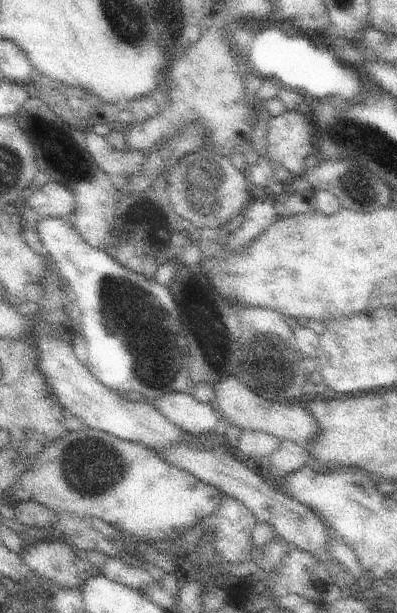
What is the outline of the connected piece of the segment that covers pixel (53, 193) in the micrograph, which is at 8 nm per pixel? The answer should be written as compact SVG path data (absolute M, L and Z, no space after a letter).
M48 180L48 184L44 184L40 190L28 192L26 206L30 206L36 212L36 216L52 218L52 220L66 220L68 224L74 222L74 216L72 216L72 212L76 212L74 196L60 182Z

